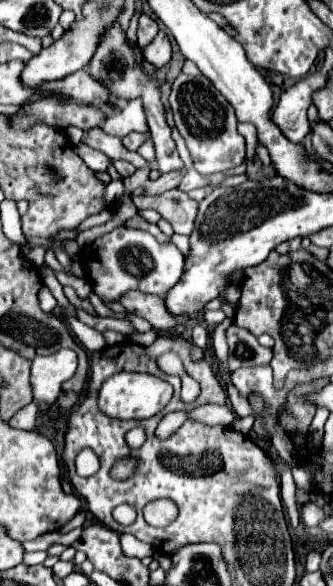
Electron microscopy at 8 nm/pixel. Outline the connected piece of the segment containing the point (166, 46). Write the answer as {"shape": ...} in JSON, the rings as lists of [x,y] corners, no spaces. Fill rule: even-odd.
{"shape":[[[158,31],[158,37],[154,37],[154,41],[150,41],[150,45],[144,47],[144,57],[156,69],[160,69],[162,65],[166,65],[170,61],[172,49],[170,49],[170,39],[164,31]]]}

